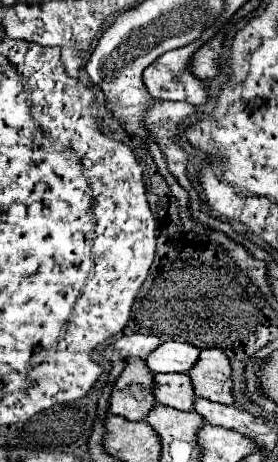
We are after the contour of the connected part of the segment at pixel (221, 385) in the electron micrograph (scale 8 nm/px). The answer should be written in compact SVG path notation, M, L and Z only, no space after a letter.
M221 348L203 350L199 356L199 364L195 364L189 374L199 398L207 398L227 406L235 404L231 358Z

